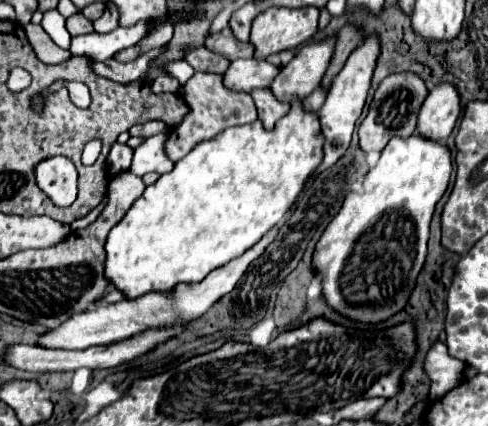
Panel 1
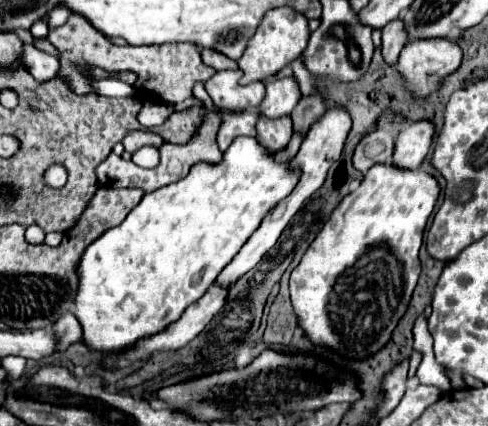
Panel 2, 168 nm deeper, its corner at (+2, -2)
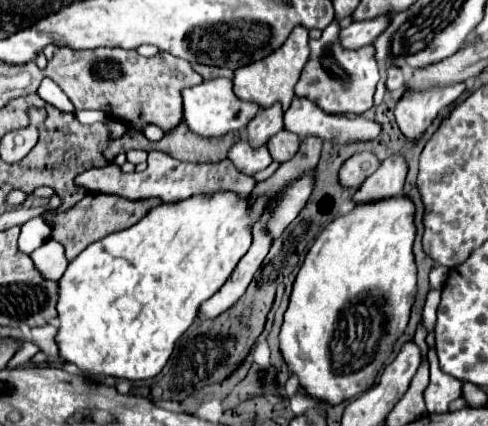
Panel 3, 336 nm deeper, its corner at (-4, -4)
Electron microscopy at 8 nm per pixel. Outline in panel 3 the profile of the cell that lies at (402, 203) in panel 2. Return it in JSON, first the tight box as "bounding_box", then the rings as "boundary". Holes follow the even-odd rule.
{"bounding_box":[281,196,417,404],"boundary":[[[391,196],[379,202],[357,204],[347,216],[333,220],[315,240],[295,278],[285,322],[281,326],[281,352],[289,370],[313,398],[329,404],[351,400],[373,386],[395,342],[403,336],[417,294],[417,266],[413,242],[417,236],[415,204],[409,196]],[[351,304],[369,304],[375,312],[343,312]]]}

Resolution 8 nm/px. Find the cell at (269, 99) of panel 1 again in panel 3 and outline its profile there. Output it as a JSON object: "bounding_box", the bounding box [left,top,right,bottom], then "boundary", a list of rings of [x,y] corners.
{"bounding_box":[267,130,299,162],"boundary":[[[283,130],[275,136],[271,136],[271,140],[267,140],[267,148],[269,148],[273,160],[287,162],[287,160],[291,160],[291,156],[295,156],[295,152],[299,148],[299,136]]]}

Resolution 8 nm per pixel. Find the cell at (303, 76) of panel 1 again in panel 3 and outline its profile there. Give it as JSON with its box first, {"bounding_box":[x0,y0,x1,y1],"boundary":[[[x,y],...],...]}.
{"bounding_box":[247,104,285,146],"boundary":[[[273,104],[271,108],[261,108],[257,116],[247,124],[247,138],[253,146],[265,144],[275,132],[283,130],[285,110],[281,104]]]}

